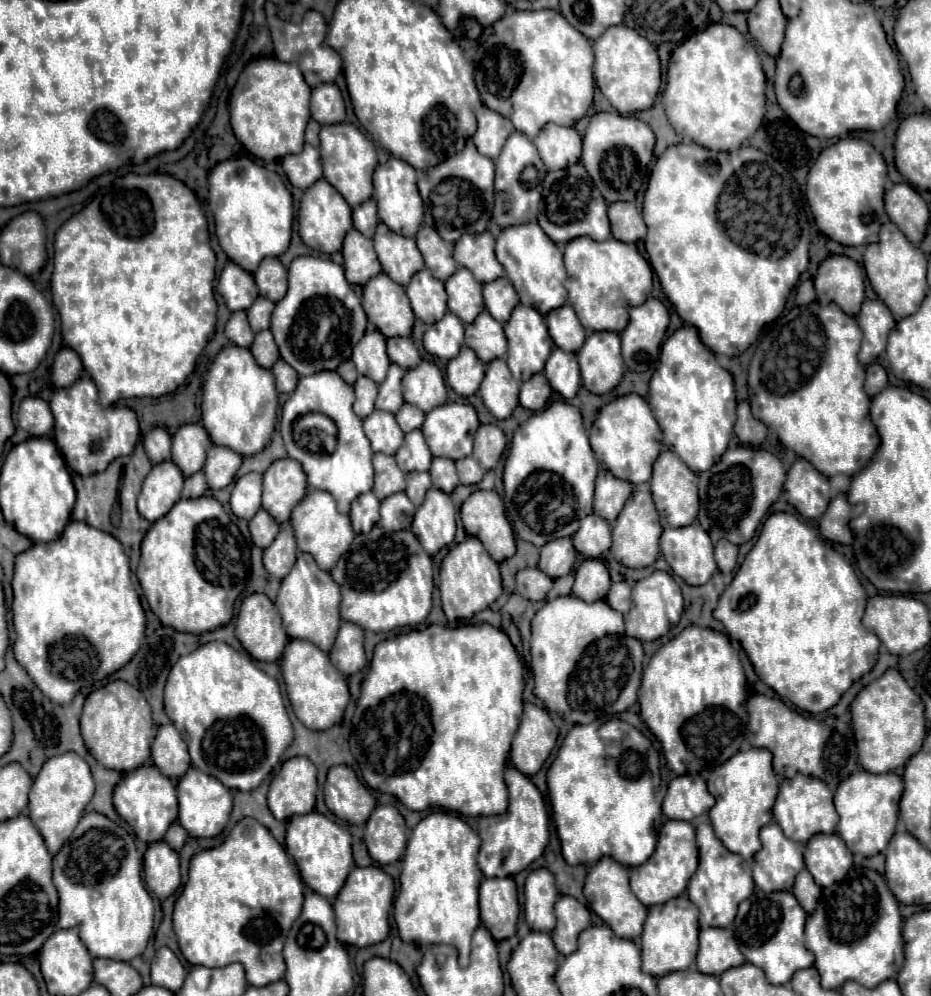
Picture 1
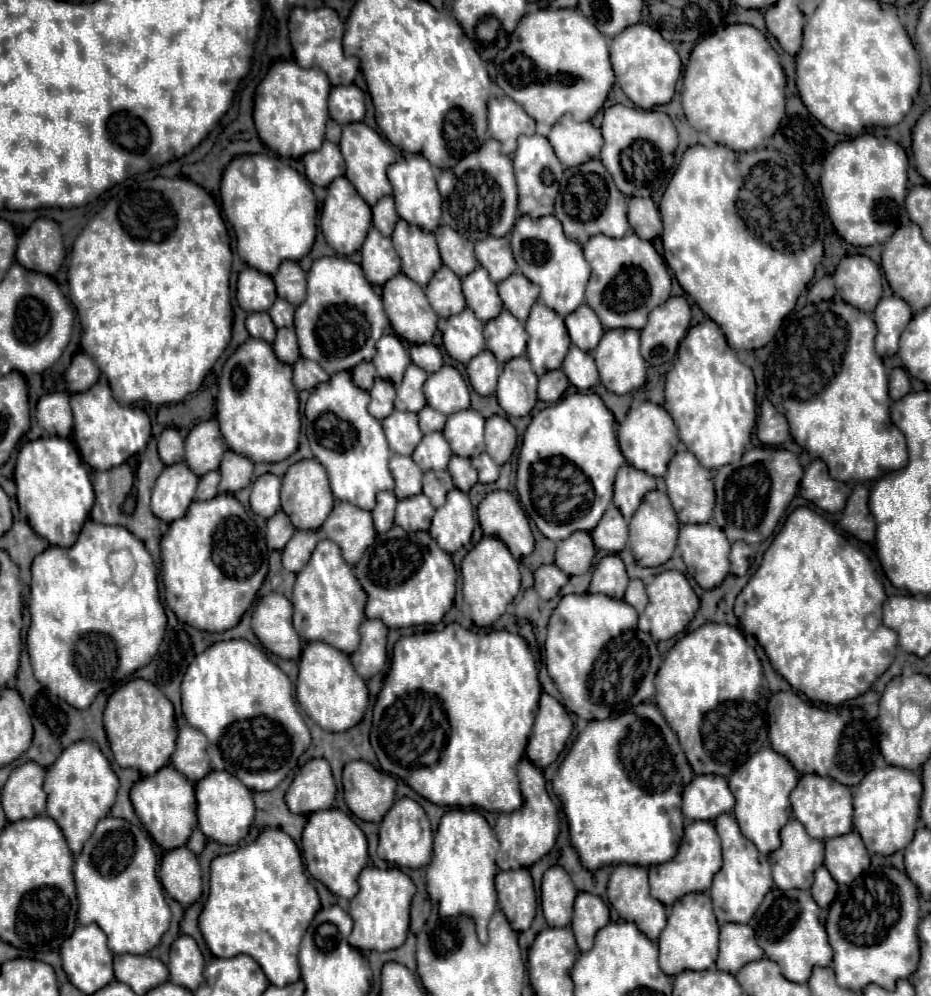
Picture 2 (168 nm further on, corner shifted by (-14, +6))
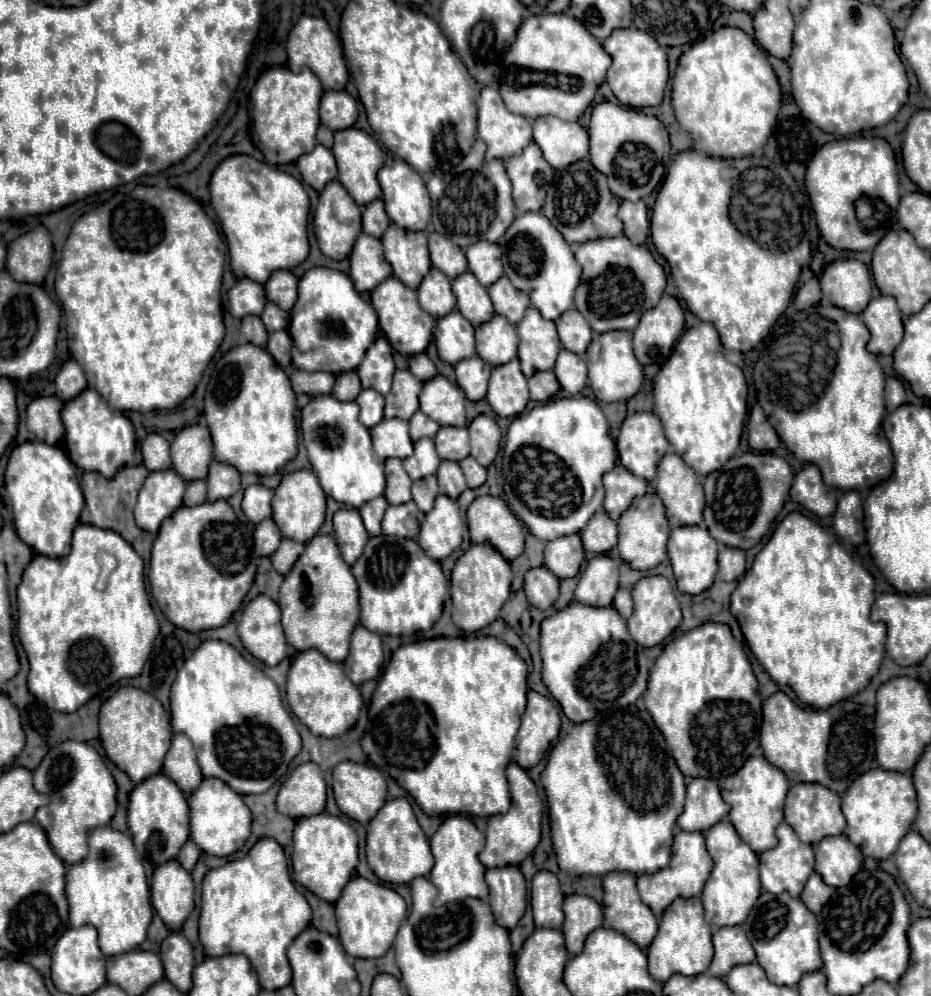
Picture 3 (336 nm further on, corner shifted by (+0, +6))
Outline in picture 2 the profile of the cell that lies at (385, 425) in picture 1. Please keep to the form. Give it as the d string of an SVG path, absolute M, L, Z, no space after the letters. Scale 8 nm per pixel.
M394 410L382 422L382 428L390 444L390 450L396 454L412 454L422 440L422 432L418 428L418 416L412 412Z

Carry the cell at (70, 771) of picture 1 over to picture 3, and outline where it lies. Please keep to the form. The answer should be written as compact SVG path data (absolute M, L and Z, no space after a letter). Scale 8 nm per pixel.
M66 740L48 750L40 766L34 770L34 786L40 794L50 794L52 800L36 810L36 822L46 830L54 852L66 862L80 862L86 852L86 832L104 826L116 812L116 784L102 756L86 742Z

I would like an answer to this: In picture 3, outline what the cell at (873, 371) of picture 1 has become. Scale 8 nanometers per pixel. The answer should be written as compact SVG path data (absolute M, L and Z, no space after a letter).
M896 376L886 378L886 388L884 388L884 392L886 392L886 410L888 410L888 412L896 410L898 406L902 406L902 404L906 402L904 386L902 386L902 382L900 382Z

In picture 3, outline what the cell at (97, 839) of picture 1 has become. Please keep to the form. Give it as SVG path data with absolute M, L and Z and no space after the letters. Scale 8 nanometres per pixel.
M98 826L88 830L88 854L66 872L66 896L70 904L70 926L92 924L100 936L100 950L106 956L138 948L152 922L150 886L144 866L138 860L134 842L120 830Z

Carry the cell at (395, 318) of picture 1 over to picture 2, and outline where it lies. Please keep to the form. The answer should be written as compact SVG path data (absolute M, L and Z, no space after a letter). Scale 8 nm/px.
M398 274L398 276L394 276L394 280L388 280L384 284L382 302L384 302L386 314L390 318L390 324L400 338L404 338L410 344L426 344L432 340L432 336L436 332L438 316L436 316L436 312L432 312L420 284L410 280L406 274Z

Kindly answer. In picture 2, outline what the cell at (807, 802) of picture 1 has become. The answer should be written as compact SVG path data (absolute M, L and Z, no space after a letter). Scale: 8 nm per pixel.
M804 774L798 786L794 788L794 792L790 794L790 802L792 802L794 816L804 824L806 832L810 832L810 836L816 840L830 840L834 836L852 832L852 814L854 814L852 794L848 786L838 784L832 778Z

